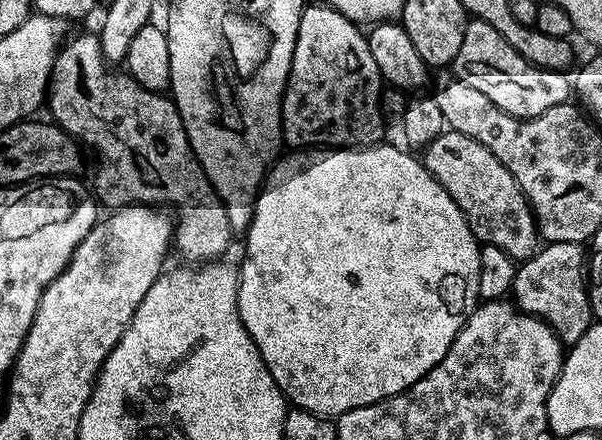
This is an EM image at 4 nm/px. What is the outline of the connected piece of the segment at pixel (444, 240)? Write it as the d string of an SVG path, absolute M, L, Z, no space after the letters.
M376 144L373 146L365 146L362 148L327 148L322 152L324 154L299 154L303 152L291 152L288 158L283 158L274 163L270 167L269 173L266 175L265 181L262 183L259 196L255 199L255 211L251 217L251 223L245 235L247 247L243 250L243 263L238 263L239 271L239 287L237 288L237 308L241 320L245 324L245 328L249 332L249 336L253 340L253 344L257 344L257 348L261 352L261 356L265 360L265 364L269 368L269 372L273 376L273 380L277 384L277 388L286 397L288 403L294 404L298 409L308 410L314 414L324 416L338 416L349 412L353 408L361 408L368 406L374 402L380 402L382 398L392 398L394 394L400 394L402 390L408 390L413 384L417 384L417 380L424 378L425 375L441 361L449 352L449 348L453 344L455 337L461 332L461 328L467 323L469 317L480 301L479 289L477 288L477 276L479 275L479 248L480 241L469 228L469 224L465 220L465 216L461 212L461 208L457 208L457 204L449 196L449 192L445 192L445 188L441 188L441 184L434 176L427 171L426 166L418 157L415 158L406 149L398 150L395 146L383 146L384 144Z

